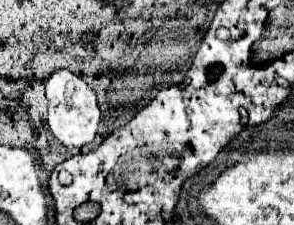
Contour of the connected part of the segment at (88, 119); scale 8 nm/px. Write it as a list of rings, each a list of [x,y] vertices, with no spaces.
[[[58,70],[46,80],[46,98],[48,98],[48,128],[66,148],[84,148],[94,142],[100,108],[96,102],[94,90],[76,74],[68,70]]]

